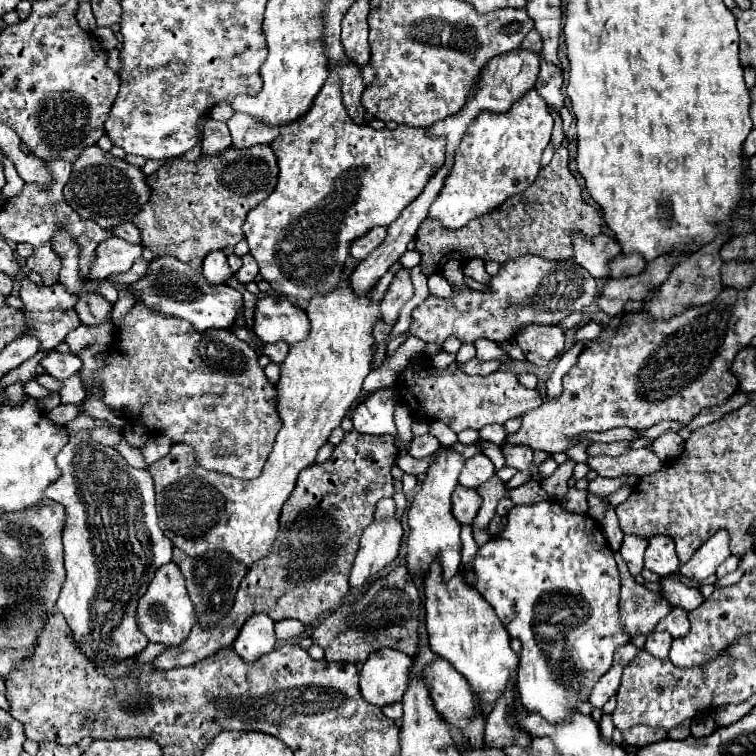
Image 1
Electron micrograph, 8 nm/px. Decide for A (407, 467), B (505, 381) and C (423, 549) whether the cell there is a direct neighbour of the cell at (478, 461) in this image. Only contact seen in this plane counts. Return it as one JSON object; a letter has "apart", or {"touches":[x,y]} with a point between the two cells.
{"A":"apart","B":"apart","C":{"touches":[461,470]}}

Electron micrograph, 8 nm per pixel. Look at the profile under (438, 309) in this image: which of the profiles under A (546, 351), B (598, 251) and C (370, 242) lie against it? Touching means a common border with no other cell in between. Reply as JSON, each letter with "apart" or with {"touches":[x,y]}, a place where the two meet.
{"A":{"touches":[532,323]},"B":{"touches":[584,268]},"C":"apart"}

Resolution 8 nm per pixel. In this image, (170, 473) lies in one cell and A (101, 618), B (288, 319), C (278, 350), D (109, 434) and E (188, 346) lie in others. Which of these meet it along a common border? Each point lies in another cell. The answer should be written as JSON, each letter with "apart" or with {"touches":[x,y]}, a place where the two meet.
{"A":{"touches":[156,510]},"B":{"touches":[309,328]},"C":{"touches":[285,356]},"D":"apart","E":{"touches":[230,473]}}

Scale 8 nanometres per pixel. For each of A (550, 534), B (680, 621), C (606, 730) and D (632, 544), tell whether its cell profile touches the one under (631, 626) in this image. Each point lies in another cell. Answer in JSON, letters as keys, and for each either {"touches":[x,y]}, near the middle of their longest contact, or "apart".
{"A":{"touches":[619,596]},"B":{"touches":[663,618]},"C":"apart","D":{"touches":[626,564]}}

